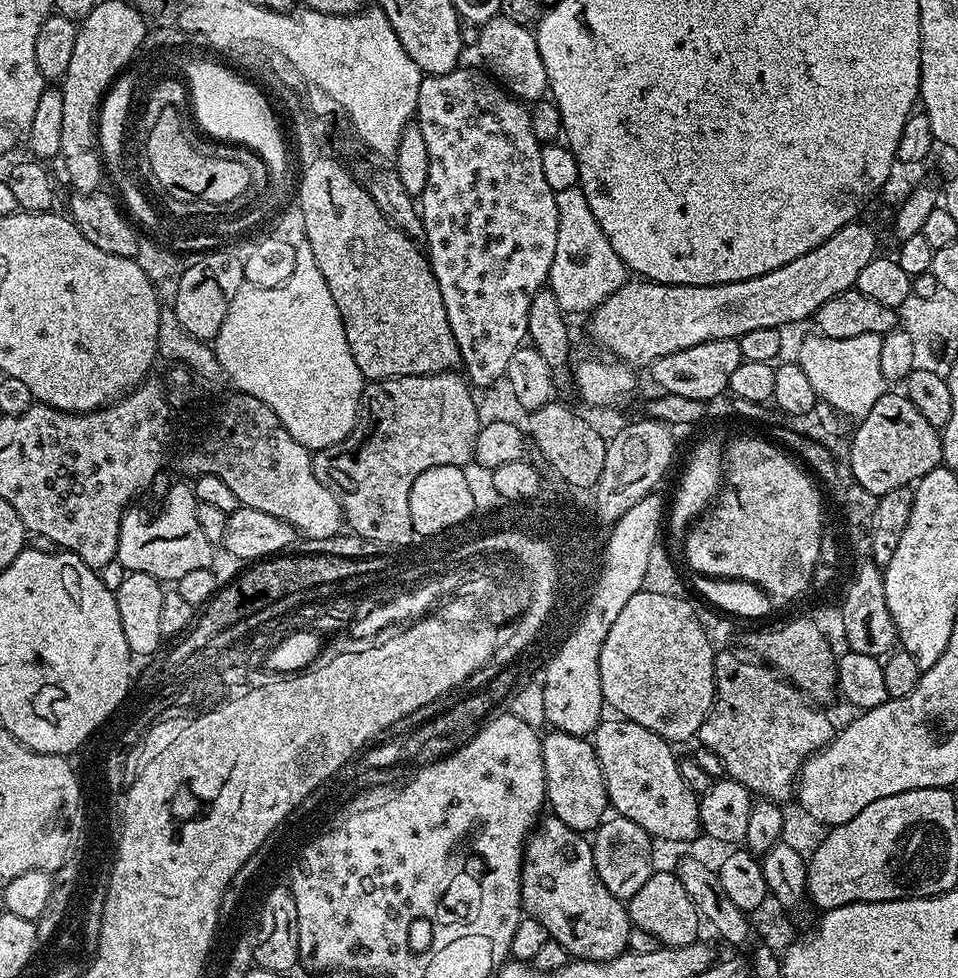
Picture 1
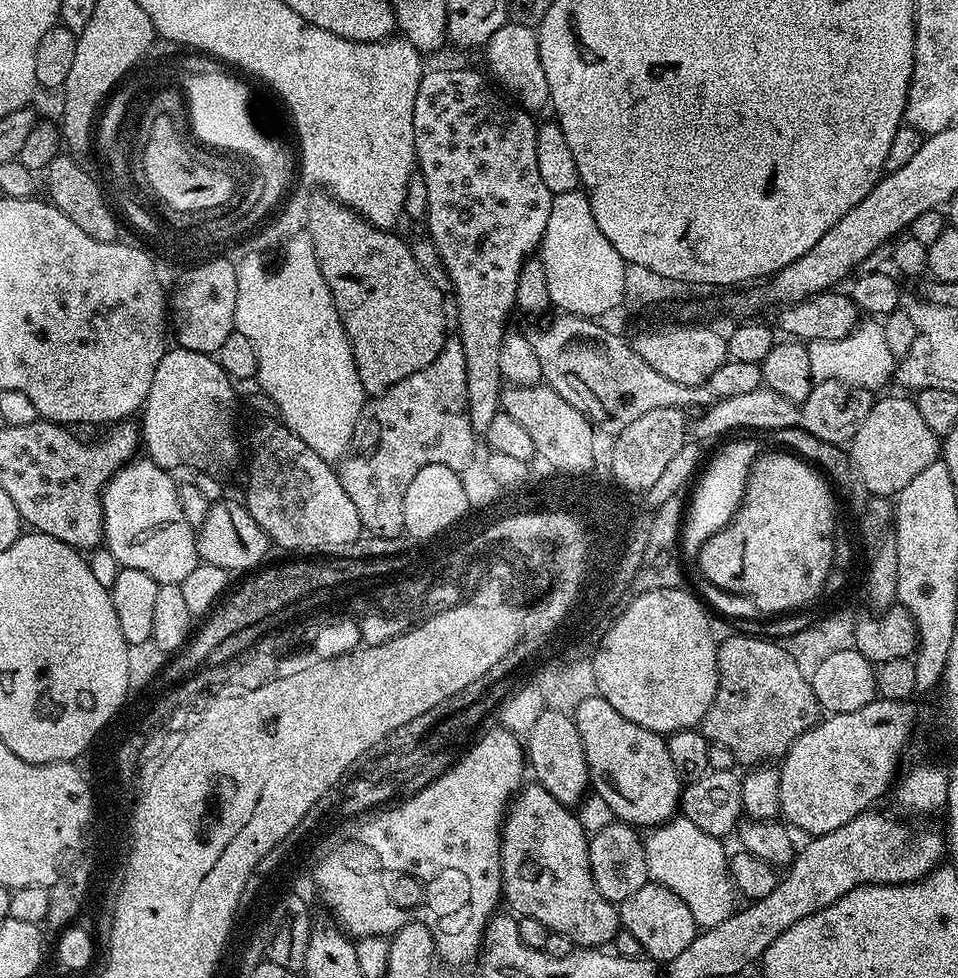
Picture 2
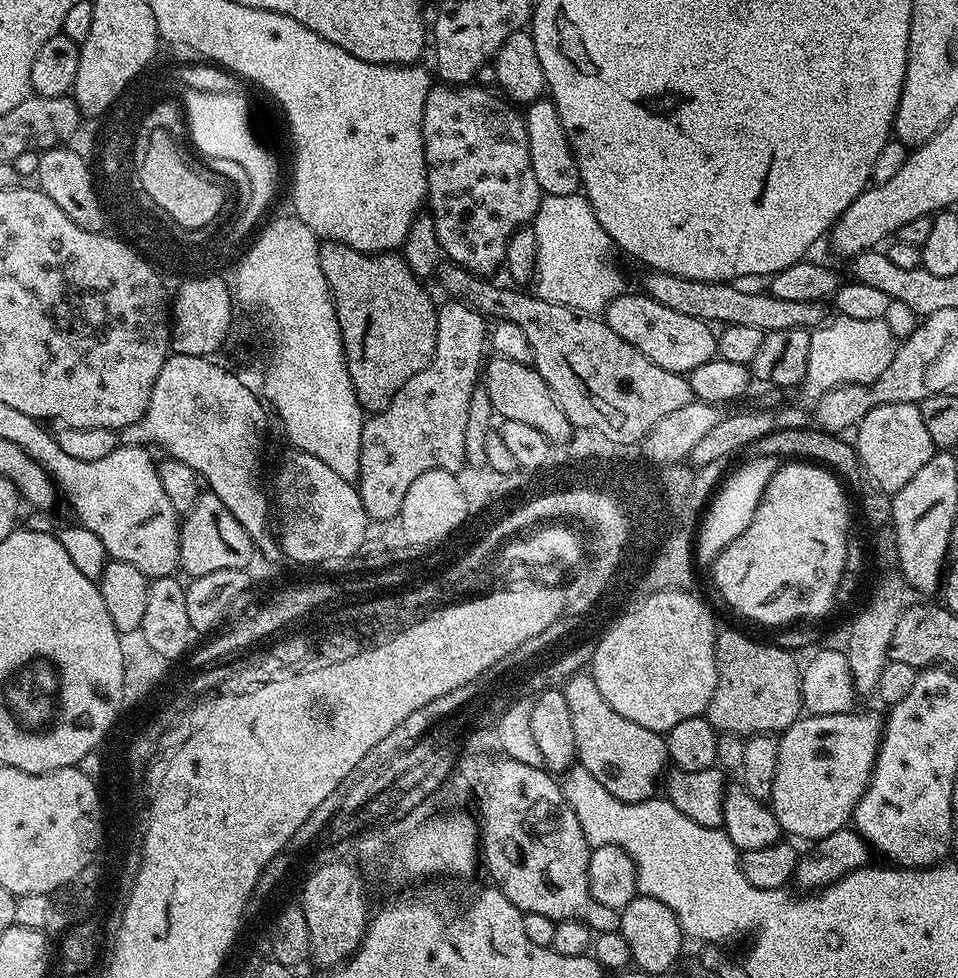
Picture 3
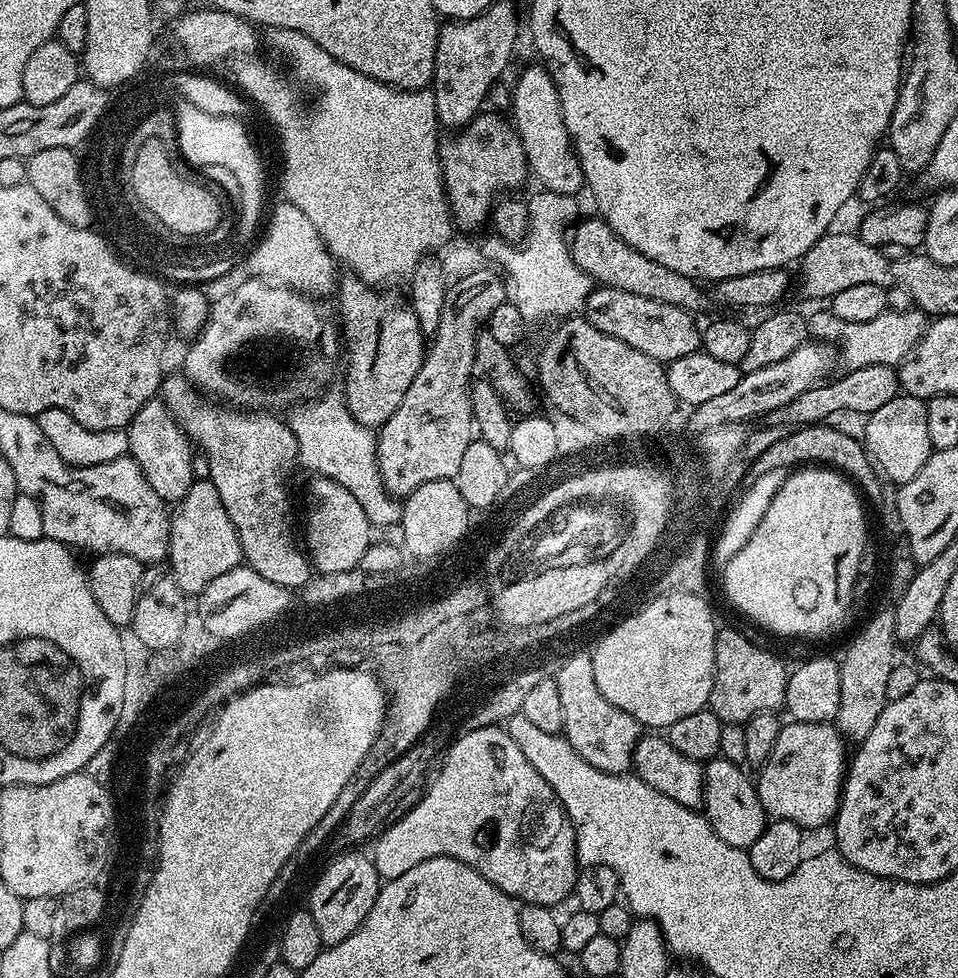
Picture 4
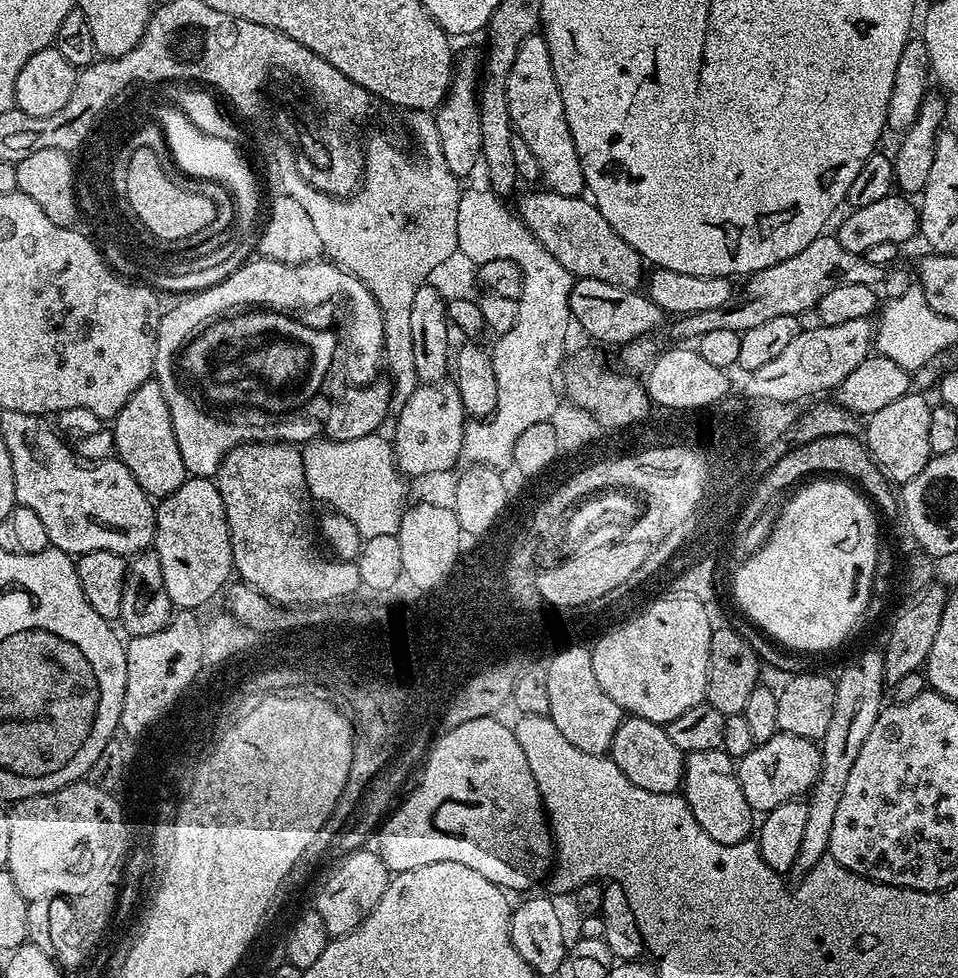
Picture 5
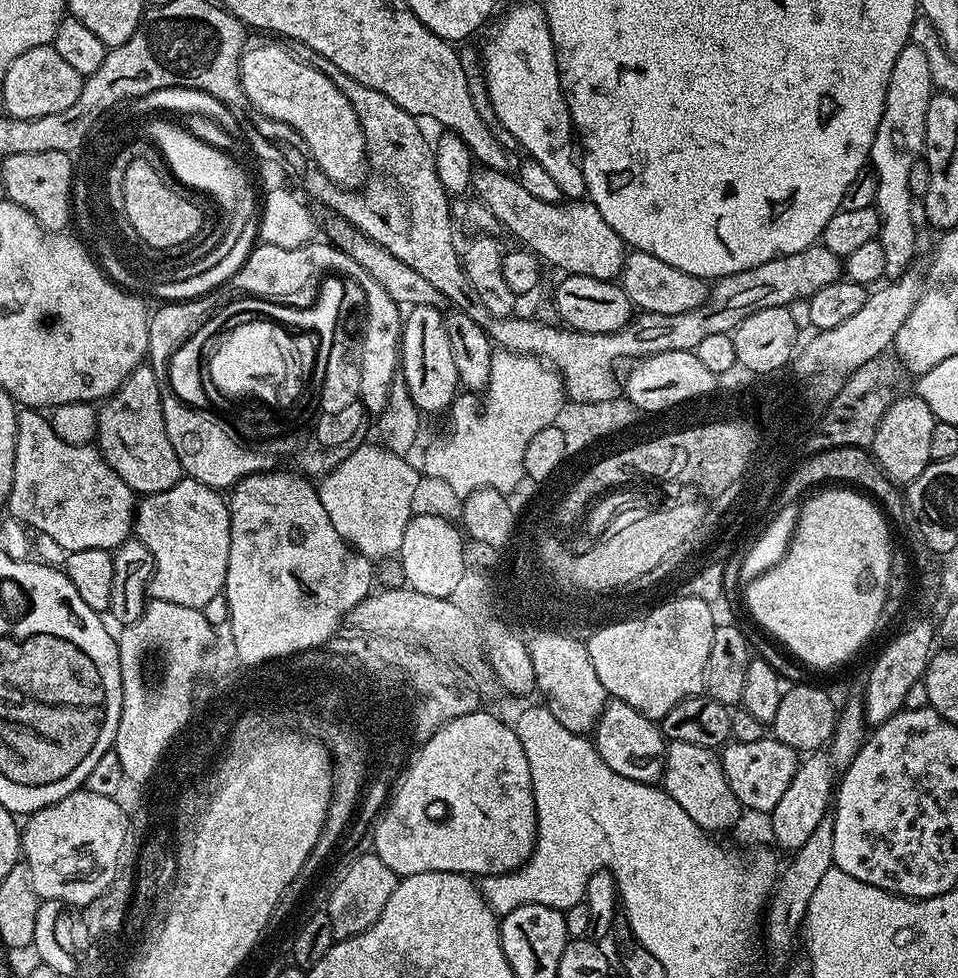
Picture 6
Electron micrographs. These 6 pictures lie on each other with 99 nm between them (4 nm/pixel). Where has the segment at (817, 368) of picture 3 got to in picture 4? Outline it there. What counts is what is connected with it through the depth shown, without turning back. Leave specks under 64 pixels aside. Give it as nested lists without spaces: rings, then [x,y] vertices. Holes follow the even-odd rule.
[[[826,308],[810,312],[808,316],[811,324],[810,332],[813,337],[827,338],[835,342],[838,345],[839,359],[845,364],[843,367],[848,370],[879,364],[899,365],[901,360],[907,360],[912,355],[926,327],[925,313],[919,310],[910,312],[889,310],[878,314],[878,318],[870,318],[870,322],[842,322],[835,318],[831,319],[831,316],[831,311]],[[826,319],[831,319],[831,324],[819,322]]]

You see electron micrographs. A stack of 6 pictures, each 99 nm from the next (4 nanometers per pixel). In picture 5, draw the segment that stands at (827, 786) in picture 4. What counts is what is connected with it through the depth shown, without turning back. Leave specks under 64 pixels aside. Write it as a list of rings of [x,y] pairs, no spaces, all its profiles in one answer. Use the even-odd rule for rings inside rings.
[[[778,731],[774,738],[756,745],[750,754],[740,759],[736,777],[750,802],[753,813],[763,814],[782,806],[787,800],[795,800],[812,791],[820,772],[821,749],[817,741],[798,738],[794,734]]]

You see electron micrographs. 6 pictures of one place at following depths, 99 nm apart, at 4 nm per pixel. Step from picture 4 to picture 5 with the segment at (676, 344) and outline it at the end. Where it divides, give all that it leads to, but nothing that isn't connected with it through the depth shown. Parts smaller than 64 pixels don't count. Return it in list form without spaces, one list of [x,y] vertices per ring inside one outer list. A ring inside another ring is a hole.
[[[577,279],[570,290],[568,309],[572,311],[573,321],[578,328],[580,324],[586,335],[615,346],[651,337],[652,331],[666,320],[666,313],[643,291],[610,286],[597,280]]]

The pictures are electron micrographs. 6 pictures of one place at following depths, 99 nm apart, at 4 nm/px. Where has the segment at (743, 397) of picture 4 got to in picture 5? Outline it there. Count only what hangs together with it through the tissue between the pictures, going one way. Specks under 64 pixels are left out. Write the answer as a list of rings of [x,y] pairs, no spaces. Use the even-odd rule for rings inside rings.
[[[854,318],[854,322],[842,322],[842,326],[823,324],[818,330],[801,331],[778,358],[766,362],[766,366],[758,366],[751,392],[761,401],[788,404],[796,404],[819,392],[831,393],[862,366],[873,348],[874,324],[869,318]]]

